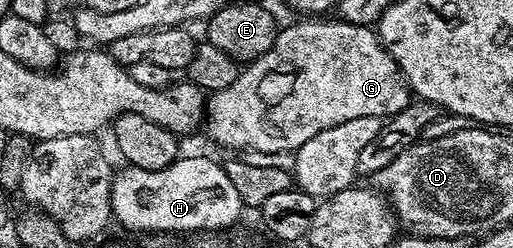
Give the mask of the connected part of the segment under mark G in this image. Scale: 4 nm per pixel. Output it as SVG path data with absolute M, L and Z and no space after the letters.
M297 19L294 25L289 25L280 30L275 43L261 57L248 62L240 75L231 83L231 87L223 87L223 91L212 94L208 98L203 118L203 129L209 132L209 137L217 145L226 145L229 149L241 149L240 151L252 151L255 153L293 153L300 145L307 143L307 139L319 135L319 131L327 131L331 127L339 127L339 123L347 123L347 119L363 119L364 117L380 117L388 119L403 111L411 100L409 84L405 82L405 75L401 72L395 59L381 46L380 40L370 26L352 25L340 19Z

